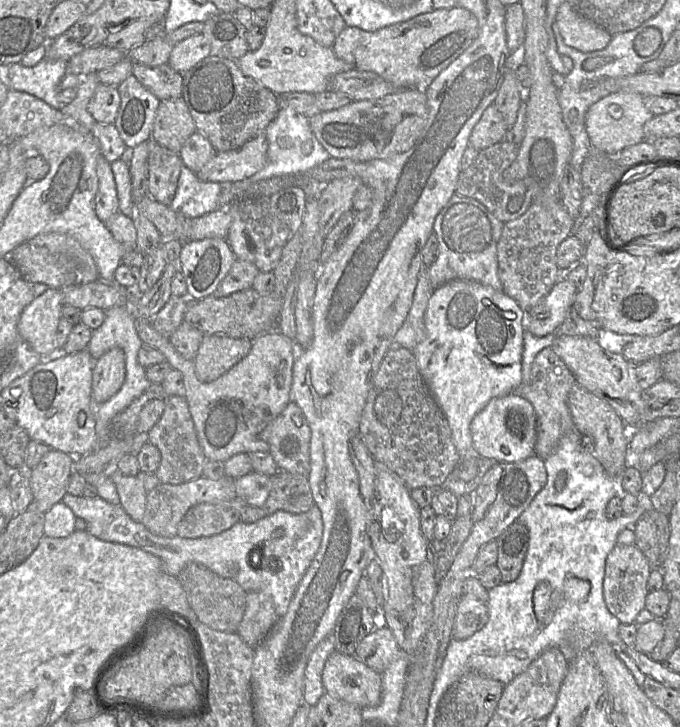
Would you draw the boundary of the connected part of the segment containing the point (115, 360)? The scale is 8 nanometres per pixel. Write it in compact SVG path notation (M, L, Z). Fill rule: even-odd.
M115 347L95 360L92 370L92 400L99 404L109 400L121 388L126 375L125 353Z

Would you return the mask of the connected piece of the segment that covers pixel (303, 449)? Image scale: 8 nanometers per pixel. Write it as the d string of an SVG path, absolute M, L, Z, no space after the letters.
M293 400L264 428L260 433L260 438L269 444L269 453L279 470L308 477L310 472L311 430L303 411Z

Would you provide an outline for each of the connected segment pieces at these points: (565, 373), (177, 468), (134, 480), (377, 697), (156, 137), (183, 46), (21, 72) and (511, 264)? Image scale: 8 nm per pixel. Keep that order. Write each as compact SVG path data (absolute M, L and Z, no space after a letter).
M546 347L535 356L527 383L522 383L518 389L520 395L527 399L535 410L535 455L543 460L556 450L563 436L576 428L567 402L569 392L575 383L575 376L564 362L551 347Z
M175 395L168 397L165 401L166 406L161 418L147 433L148 443L156 446L161 453L160 465L155 472L155 475L159 479L160 483L179 485L201 477L203 467L207 459L198 442L194 422L185 397Z
M113 471L110 475L119 495L120 505L136 522L142 521L147 499L141 476L141 473L125 476L120 471Z
M334 651L328 657L322 683L329 695L357 705L375 707L381 700L381 675L355 655Z
M182 97L160 101L151 135L155 143L179 153L186 140L196 131Z
M196 34L174 44L168 64L183 74L210 55L209 40L203 34Z
M42 59L32 67L20 63L9 66L10 90L21 91L37 97L56 109L63 104L58 100L59 83L67 74L67 61Z
M535 200L520 217L504 223L497 243L498 276L502 291L527 310L547 295L553 286L564 276L556 264L556 250L559 244L571 235L574 219L569 215L560 200Z

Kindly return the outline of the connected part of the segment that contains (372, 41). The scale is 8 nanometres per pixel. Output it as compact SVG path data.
M457 5L434 9L374 32L346 26L331 48L340 60L352 68L374 72L398 90L426 88L472 44L478 33L477 18Z

